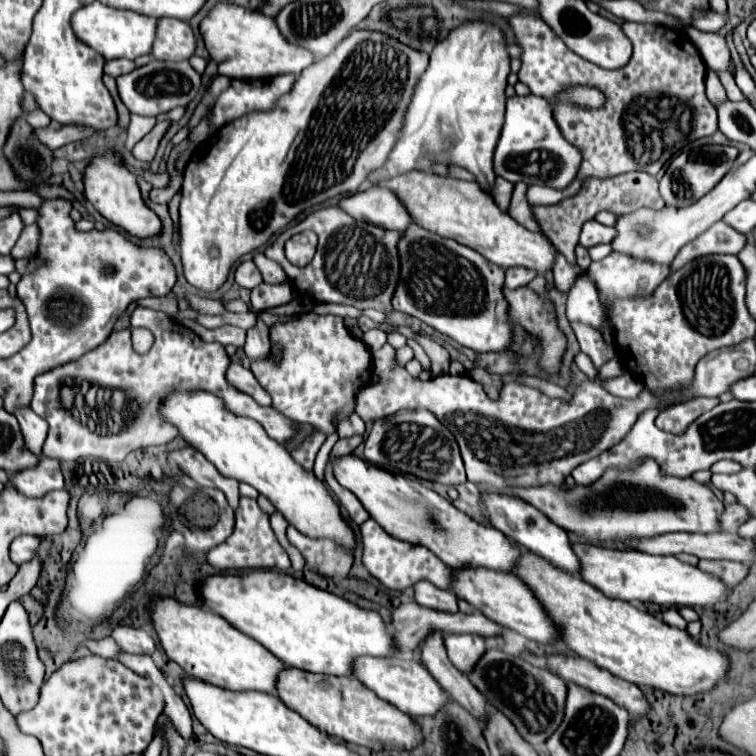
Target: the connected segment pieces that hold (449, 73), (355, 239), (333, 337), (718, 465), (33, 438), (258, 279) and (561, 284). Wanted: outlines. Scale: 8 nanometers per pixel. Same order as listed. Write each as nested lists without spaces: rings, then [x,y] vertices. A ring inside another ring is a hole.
[[[469,22],[453,30],[433,48],[429,68],[417,80],[411,104],[403,116],[397,142],[385,164],[369,172],[367,182],[379,186],[383,180],[411,170],[431,170],[433,164],[453,164],[473,172],[483,190],[493,184],[495,174],[491,162],[503,124],[507,76],[509,56],[505,52],[503,34],[497,28],[483,22]]]
[[[329,206],[311,212],[303,222],[281,232],[277,240],[269,248],[265,248],[265,256],[275,260],[287,272],[289,280],[293,278],[293,286],[299,296],[313,298],[315,302],[349,304],[361,310],[375,308],[389,314],[393,312],[391,296],[399,284],[399,252],[397,252],[399,240],[401,232],[377,228],[373,224],[351,218],[337,206]],[[301,230],[313,230],[319,236],[317,254],[313,262],[307,264],[305,268],[297,268],[283,258],[285,240]]]
[[[313,312],[303,314],[301,318],[285,324],[275,324],[271,328],[271,342],[277,340],[283,344],[283,360],[279,364],[271,362],[271,356],[267,356],[261,362],[251,364],[251,372],[255,374],[257,382],[263,390],[269,392],[273,400],[273,408],[287,416],[293,422],[305,422],[315,428],[321,428],[323,432],[333,432],[333,416],[339,414],[339,420],[345,418],[355,410],[355,398],[361,388],[369,384],[371,378],[371,354],[363,342],[357,342],[349,330],[343,324],[343,318],[339,316],[317,316]]]
[[[719,460],[711,466],[711,472],[725,472],[725,474],[733,474],[739,472],[743,466],[739,462],[731,462],[731,460]]]
[[[15,408],[15,418],[21,424],[21,432],[25,436],[25,444],[37,456],[41,454],[41,446],[47,438],[47,422],[39,418],[31,408]]]
[[[245,260],[235,270],[235,282],[247,290],[253,290],[255,286],[259,286],[263,282],[263,276],[253,260]]]
[[[559,254],[559,256],[557,256],[557,262],[555,262],[555,268],[553,268],[555,290],[561,292],[561,294],[569,294],[571,286],[575,284],[575,280],[577,280],[579,276],[583,276],[583,274],[585,274],[585,272],[579,270],[577,264],[575,264],[575,266],[569,264],[569,262],[565,260],[565,256]]]

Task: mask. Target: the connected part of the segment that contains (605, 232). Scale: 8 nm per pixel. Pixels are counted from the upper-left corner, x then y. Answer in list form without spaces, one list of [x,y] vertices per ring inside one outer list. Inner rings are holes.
[[[589,220],[587,224],[583,224],[581,228],[581,236],[579,236],[579,246],[591,248],[597,246],[601,242],[611,242],[615,238],[615,228],[603,226],[597,220]]]

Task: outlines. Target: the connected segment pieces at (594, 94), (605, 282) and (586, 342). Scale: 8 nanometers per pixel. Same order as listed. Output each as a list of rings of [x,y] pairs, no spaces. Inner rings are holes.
[[[571,88],[569,94],[573,104],[581,104],[581,106],[589,106],[589,108],[599,108],[603,104],[603,94],[595,88]]]
[[[611,252],[607,258],[593,262],[587,272],[595,280],[599,294],[601,294],[599,300],[605,306],[605,302],[609,302],[613,298],[651,294],[671,274],[671,266],[669,264],[651,264],[649,260],[631,260],[631,256],[623,256],[623,252]]]
[[[571,324],[573,330],[575,330],[575,336],[579,340],[579,346],[581,350],[593,360],[595,368],[601,368],[605,362],[609,362],[611,358],[615,358],[615,348],[607,342],[603,342],[603,336],[601,332],[589,328],[589,326],[583,326],[583,324]]]

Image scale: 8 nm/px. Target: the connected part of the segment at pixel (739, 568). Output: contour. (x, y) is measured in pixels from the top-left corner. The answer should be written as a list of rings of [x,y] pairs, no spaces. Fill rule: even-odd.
[[[699,560],[699,566],[711,574],[717,574],[729,586],[737,586],[749,574],[747,564],[731,560]]]

